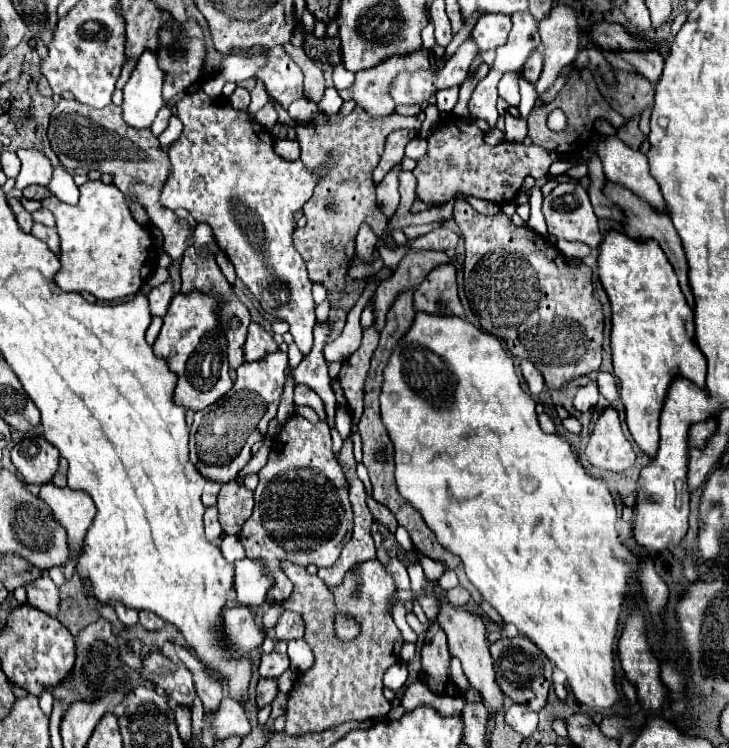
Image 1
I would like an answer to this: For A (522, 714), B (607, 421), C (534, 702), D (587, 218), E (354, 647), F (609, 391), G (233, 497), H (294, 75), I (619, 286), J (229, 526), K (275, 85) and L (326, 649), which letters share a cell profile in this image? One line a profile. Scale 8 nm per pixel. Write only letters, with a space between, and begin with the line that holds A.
A
B
C
D
E L
F
G J
H K
I

